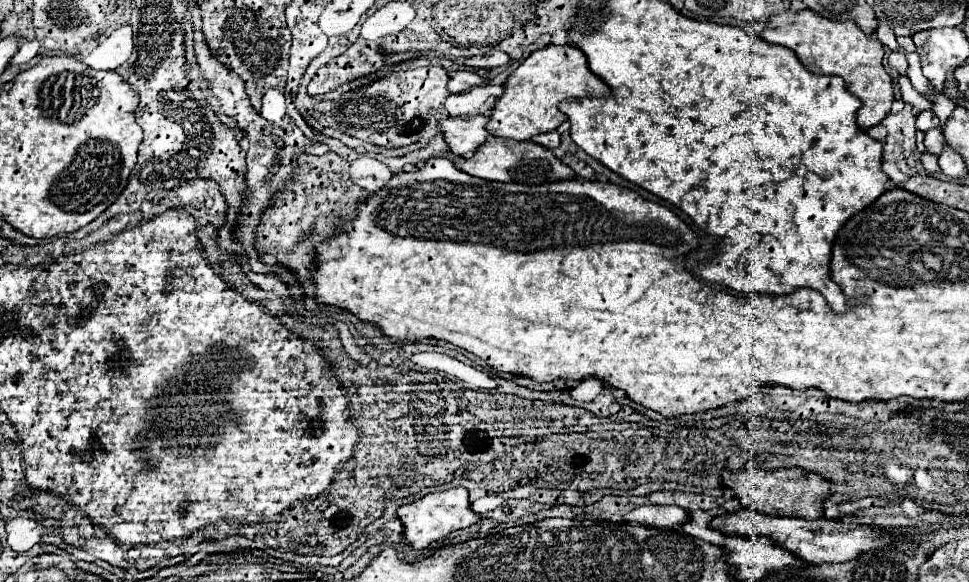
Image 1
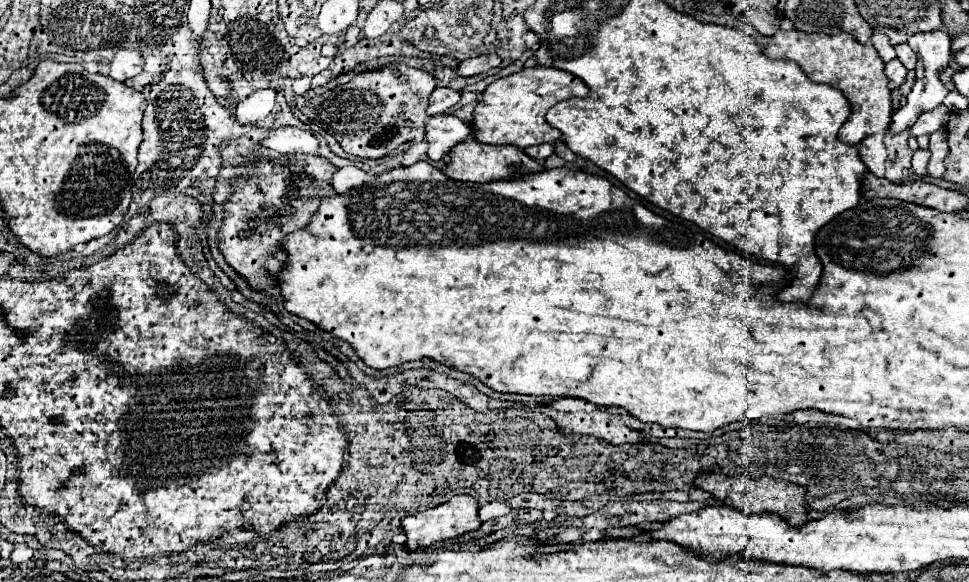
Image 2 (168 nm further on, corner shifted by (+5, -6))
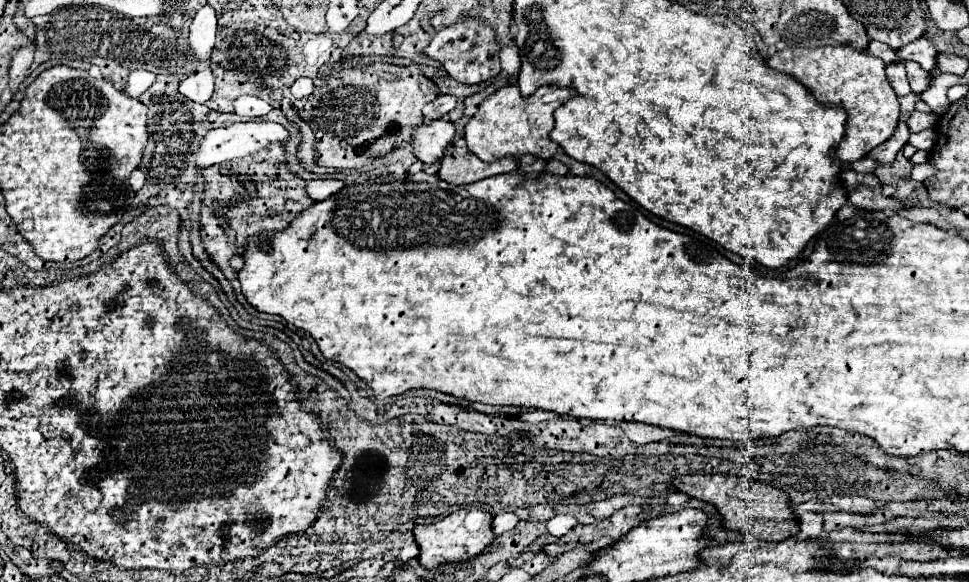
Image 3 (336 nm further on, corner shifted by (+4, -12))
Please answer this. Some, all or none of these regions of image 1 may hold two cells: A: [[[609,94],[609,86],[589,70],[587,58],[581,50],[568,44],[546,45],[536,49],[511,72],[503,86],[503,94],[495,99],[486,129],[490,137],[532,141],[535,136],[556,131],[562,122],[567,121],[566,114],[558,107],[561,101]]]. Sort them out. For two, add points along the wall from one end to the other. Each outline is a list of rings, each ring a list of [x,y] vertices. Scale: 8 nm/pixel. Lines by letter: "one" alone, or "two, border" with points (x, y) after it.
A: one

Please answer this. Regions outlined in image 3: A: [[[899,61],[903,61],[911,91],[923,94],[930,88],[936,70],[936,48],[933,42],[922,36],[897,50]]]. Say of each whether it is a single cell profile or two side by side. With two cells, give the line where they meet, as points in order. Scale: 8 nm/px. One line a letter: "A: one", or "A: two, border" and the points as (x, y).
A: two, border (903, 62), (905, 60), (916, 61), (925, 70), (932, 72)

